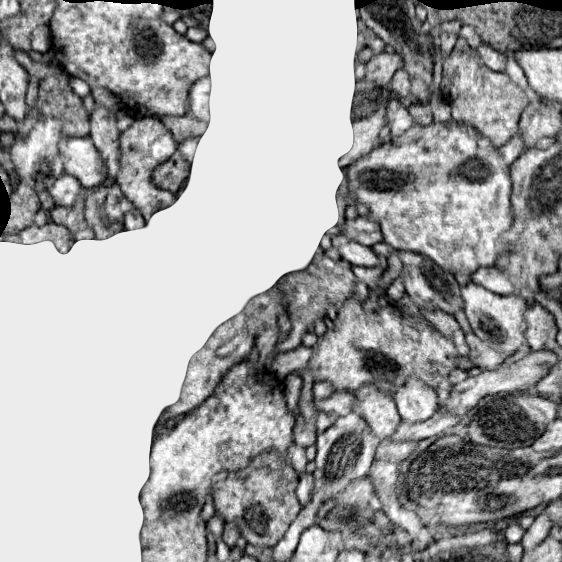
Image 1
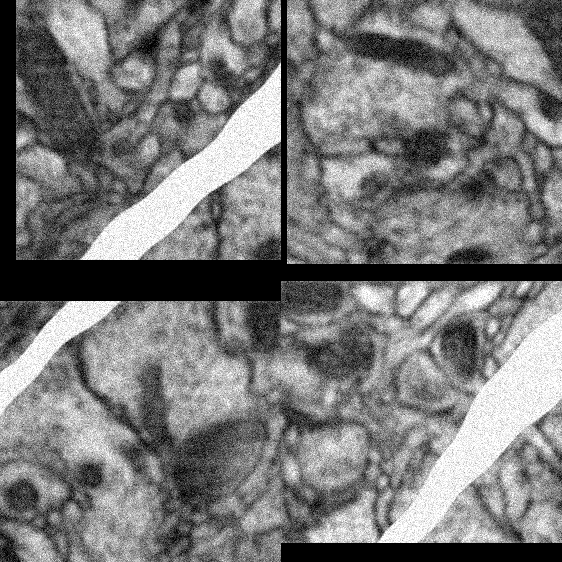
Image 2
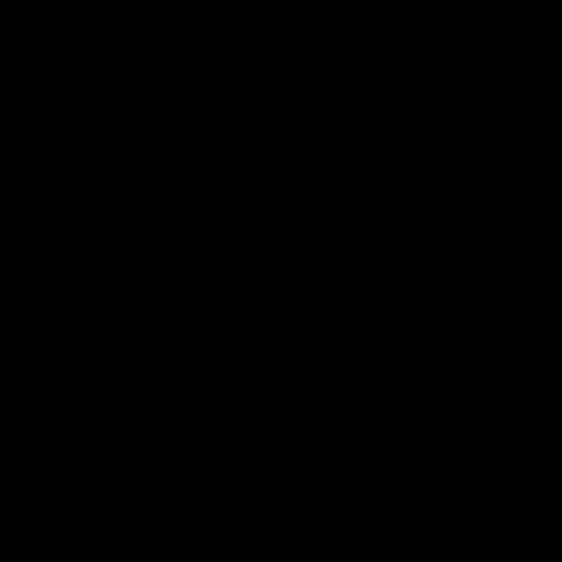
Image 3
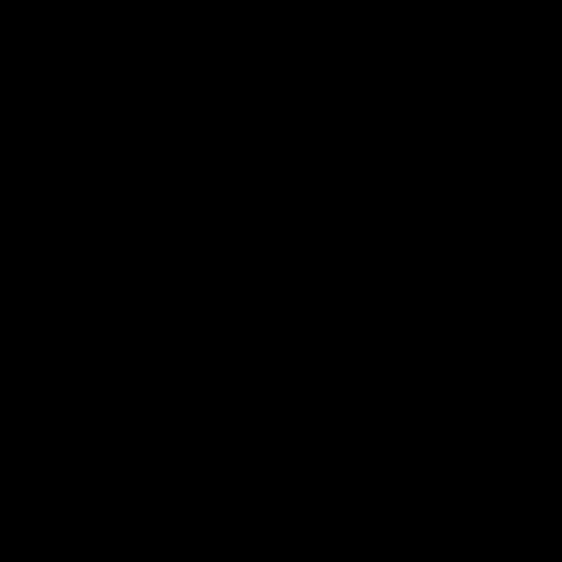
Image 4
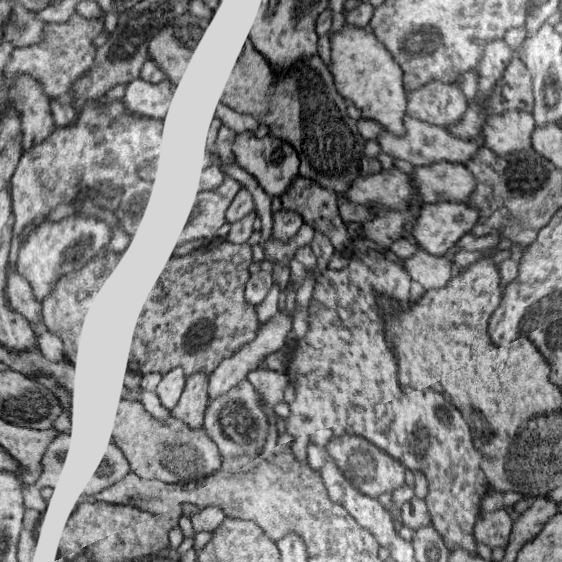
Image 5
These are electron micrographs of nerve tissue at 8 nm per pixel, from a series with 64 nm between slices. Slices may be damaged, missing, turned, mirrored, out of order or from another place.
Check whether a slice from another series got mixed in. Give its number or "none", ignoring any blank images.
none

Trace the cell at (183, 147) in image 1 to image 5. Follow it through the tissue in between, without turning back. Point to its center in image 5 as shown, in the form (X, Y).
(427, 142)

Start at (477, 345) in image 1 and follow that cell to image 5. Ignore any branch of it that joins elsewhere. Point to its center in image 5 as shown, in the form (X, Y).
(21, 294)

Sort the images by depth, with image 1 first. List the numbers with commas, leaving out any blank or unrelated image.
1, 2, 5

